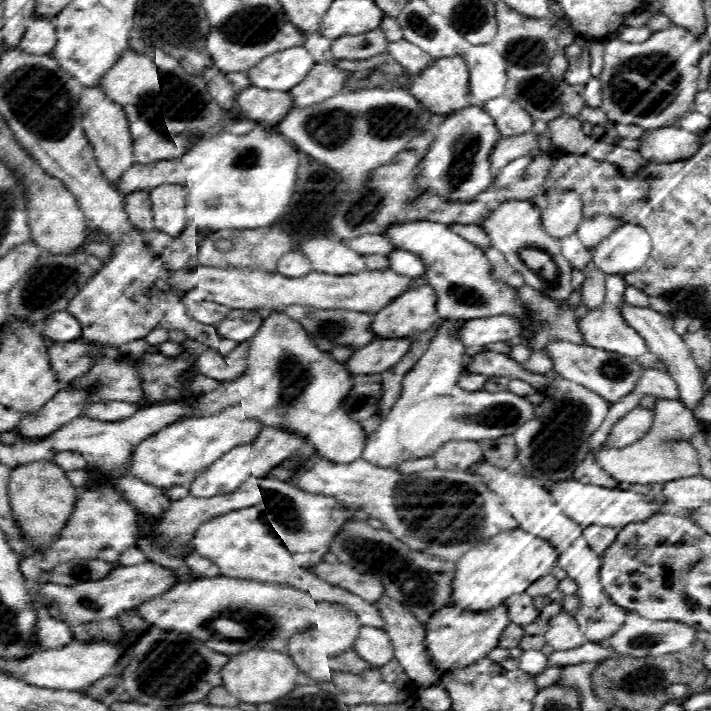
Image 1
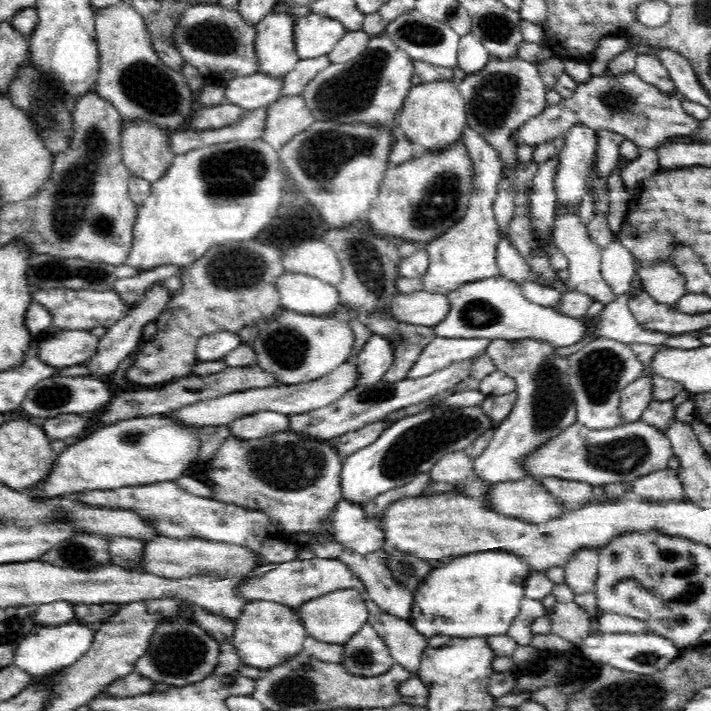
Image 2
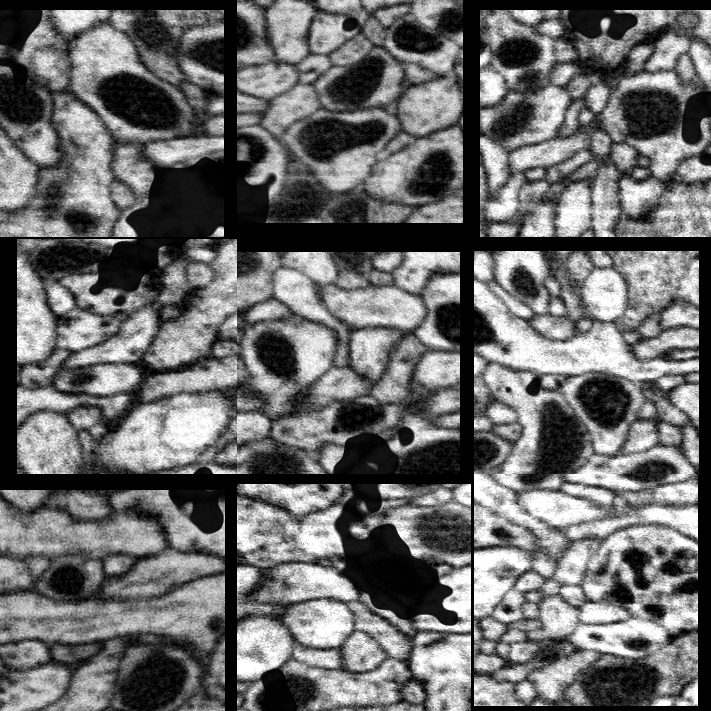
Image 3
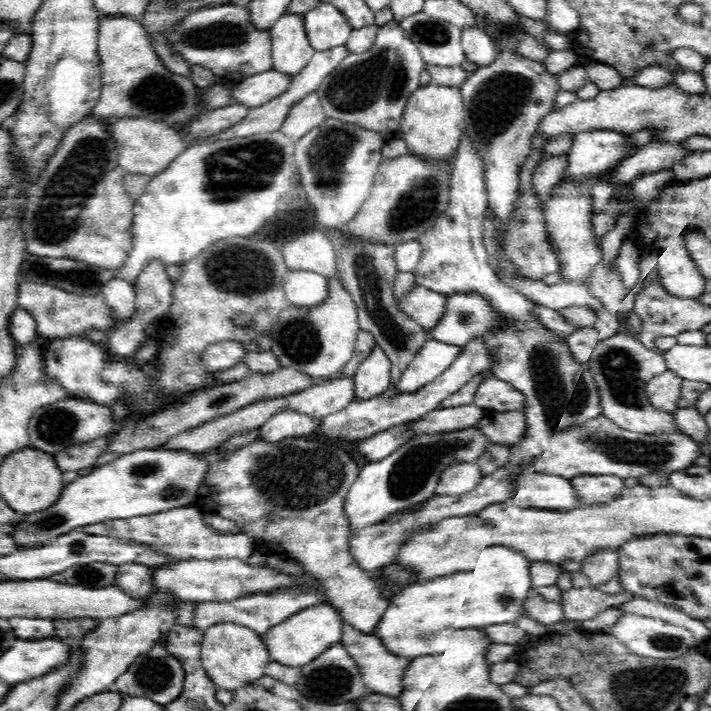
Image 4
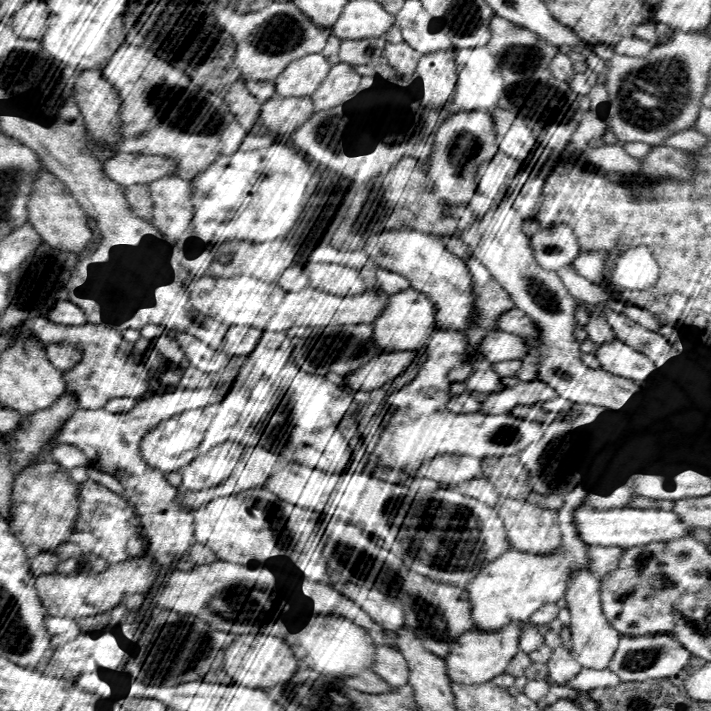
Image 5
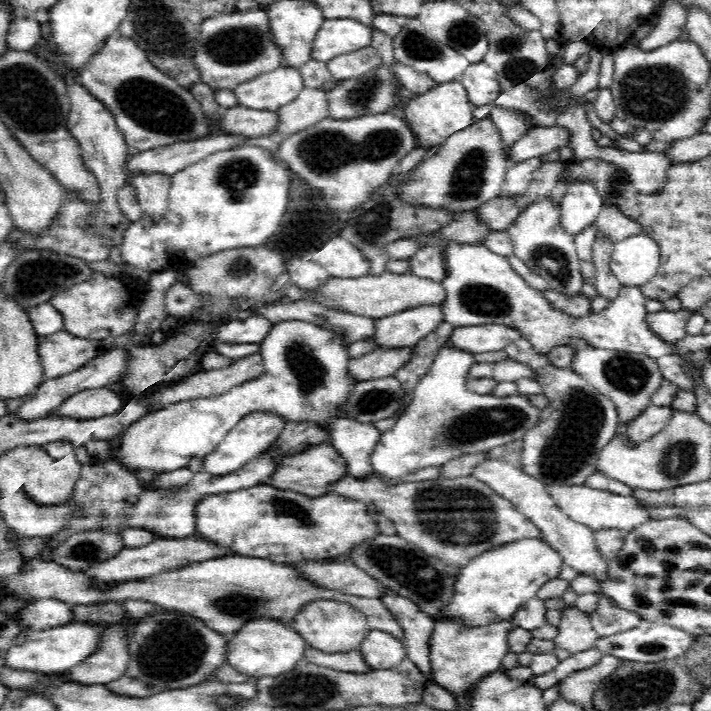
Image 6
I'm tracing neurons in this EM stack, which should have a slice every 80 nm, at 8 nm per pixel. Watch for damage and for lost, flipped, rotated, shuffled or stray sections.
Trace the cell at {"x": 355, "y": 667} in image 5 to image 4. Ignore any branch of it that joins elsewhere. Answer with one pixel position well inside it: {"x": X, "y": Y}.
{"x": 303, "y": 638}

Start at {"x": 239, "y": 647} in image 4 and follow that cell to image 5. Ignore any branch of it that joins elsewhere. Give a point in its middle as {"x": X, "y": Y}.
{"x": 256, "y": 661}

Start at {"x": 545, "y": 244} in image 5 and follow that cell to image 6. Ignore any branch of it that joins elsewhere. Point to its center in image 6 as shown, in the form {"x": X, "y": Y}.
{"x": 580, "y": 208}

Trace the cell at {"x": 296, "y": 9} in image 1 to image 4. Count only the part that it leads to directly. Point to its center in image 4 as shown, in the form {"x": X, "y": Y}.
{"x": 291, "y": 50}

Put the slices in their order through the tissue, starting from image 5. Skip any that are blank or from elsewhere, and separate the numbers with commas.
5, 1, 6, 3, 2, 4

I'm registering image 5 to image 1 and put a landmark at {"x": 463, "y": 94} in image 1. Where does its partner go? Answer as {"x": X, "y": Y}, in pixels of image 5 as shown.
{"x": 456, "y": 97}

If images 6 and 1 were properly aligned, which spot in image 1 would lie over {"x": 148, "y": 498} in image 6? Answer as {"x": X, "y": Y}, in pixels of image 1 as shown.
{"x": 143, "y": 517}

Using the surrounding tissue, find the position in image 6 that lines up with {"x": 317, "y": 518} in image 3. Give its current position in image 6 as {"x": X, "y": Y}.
{"x": 328, "y": 507}

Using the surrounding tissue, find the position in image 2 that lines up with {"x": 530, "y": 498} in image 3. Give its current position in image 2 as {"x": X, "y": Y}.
{"x": 515, "y": 492}

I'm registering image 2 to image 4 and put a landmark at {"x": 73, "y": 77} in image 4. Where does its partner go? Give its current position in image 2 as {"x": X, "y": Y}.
{"x": 73, "y": 53}

